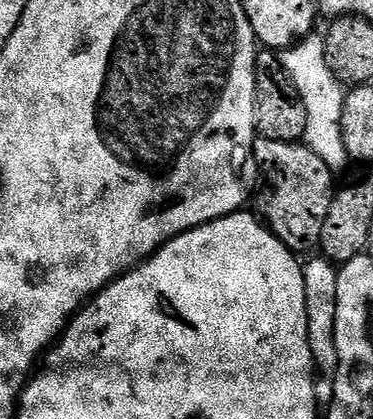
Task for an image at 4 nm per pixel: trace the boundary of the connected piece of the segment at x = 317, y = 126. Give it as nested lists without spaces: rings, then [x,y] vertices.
[[[311,32],[301,42],[294,43],[288,50],[281,51],[282,67],[288,72],[300,100],[304,104],[304,112],[308,112],[308,128],[305,145],[309,146],[328,168],[341,172],[351,161],[344,148],[342,135],[342,113],[346,99],[342,83],[332,76],[332,68],[328,68],[326,59],[326,39],[321,33]]]

